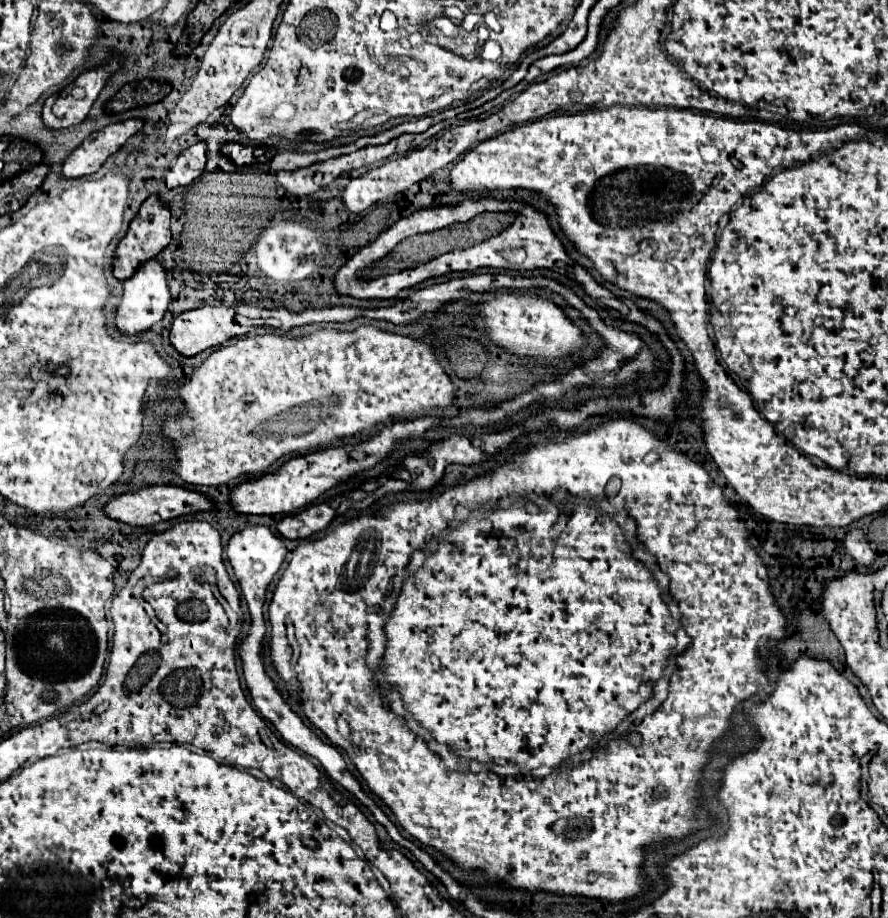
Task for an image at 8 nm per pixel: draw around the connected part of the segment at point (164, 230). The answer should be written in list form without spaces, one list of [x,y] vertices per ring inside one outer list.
[[[149,196],[139,214],[133,218],[133,222],[129,224],[129,230],[125,234],[125,238],[121,240],[117,252],[115,252],[115,262],[113,262],[113,272],[119,280],[129,278],[129,274],[133,274],[133,270],[137,270],[137,266],[141,262],[145,262],[145,258],[153,258],[157,256],[169,242],[171,242],[171,230],[169,230],[169,220],[171,220],[171,210],[169,206],[159,198],[159,196]]]

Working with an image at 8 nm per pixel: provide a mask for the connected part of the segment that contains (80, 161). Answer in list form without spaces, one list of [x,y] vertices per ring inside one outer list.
[[[131,118],[125,122],[105,126],[99,132],[93,132],[65,160],[63,176],[77,178],[77,176],[85,176],[85,174],[95,174],[101,168],[101,164],[107,160],[107,156],[113,154],[115,150],[119,150],[137,130],[143,128],[143,124],[145,124],[143,118]]]

